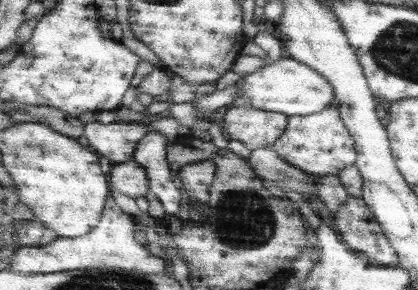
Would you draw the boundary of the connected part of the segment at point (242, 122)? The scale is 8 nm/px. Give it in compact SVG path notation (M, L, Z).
M230 106L223 115L222 133L228 140L239 141L250 151L271 146L285 129L287 116L248 106Z

